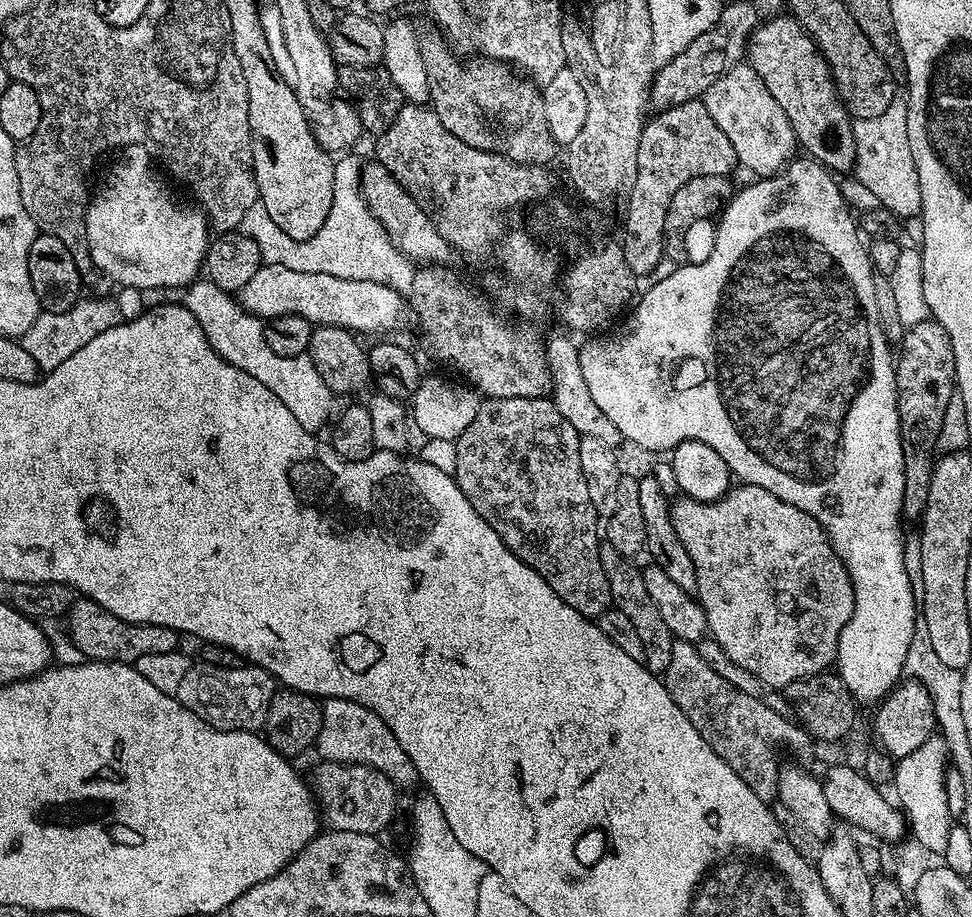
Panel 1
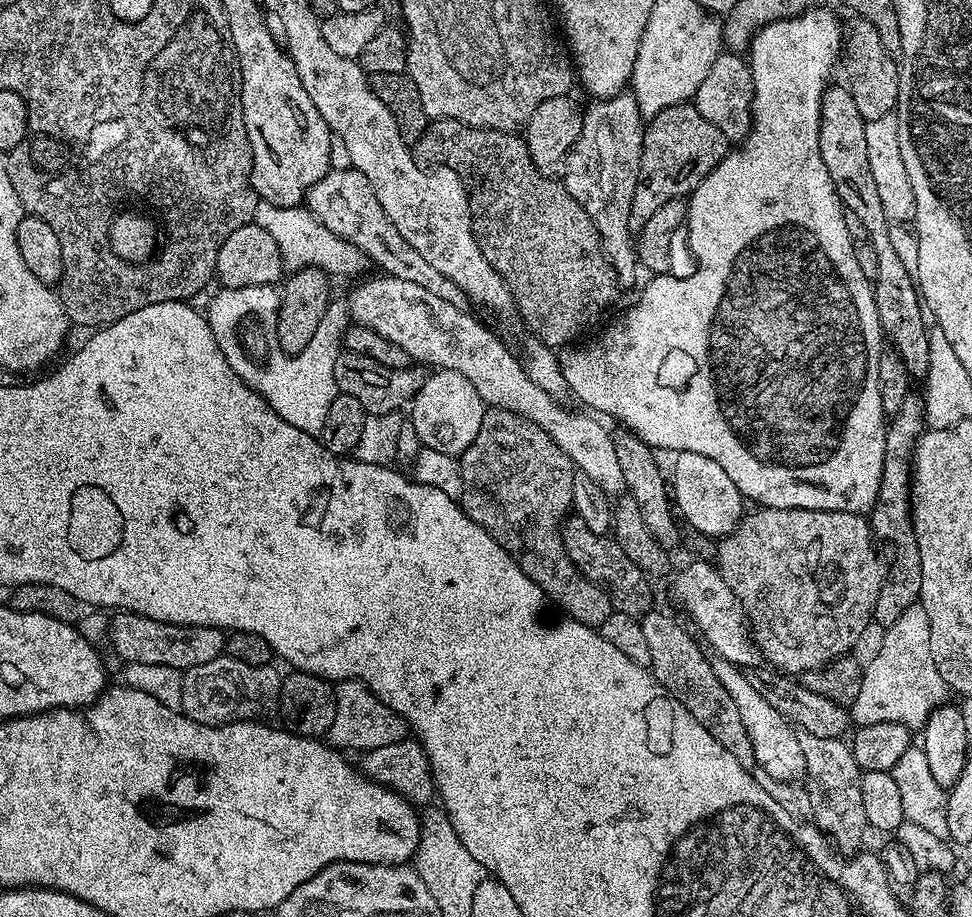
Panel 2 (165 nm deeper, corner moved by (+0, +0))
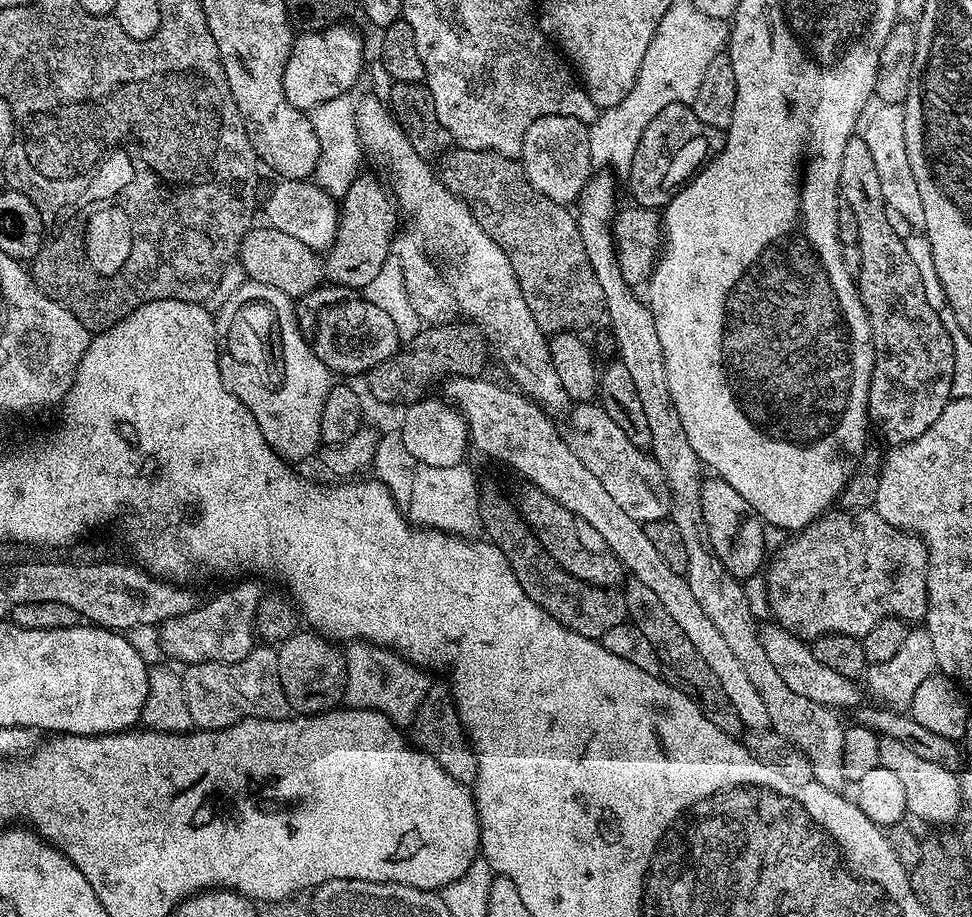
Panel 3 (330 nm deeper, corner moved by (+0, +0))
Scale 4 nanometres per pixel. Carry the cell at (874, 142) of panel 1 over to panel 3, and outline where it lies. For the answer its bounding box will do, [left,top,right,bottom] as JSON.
[862,104,926,229]

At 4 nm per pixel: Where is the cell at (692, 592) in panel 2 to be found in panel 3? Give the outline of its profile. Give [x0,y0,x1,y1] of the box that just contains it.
[760,622,861,710]

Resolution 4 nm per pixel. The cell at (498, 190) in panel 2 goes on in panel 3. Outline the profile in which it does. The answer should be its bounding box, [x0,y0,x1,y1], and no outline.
[438,146,604,333]

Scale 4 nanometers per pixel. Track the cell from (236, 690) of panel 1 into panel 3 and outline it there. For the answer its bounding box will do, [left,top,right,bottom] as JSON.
[182,646,290,730]

